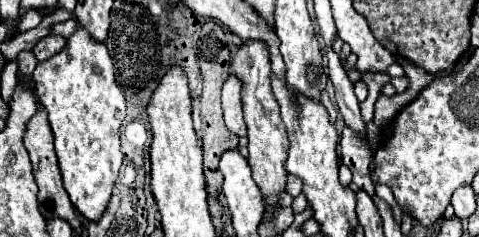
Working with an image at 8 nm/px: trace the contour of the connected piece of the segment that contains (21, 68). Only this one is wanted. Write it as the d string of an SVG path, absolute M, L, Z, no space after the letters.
M20 52L18 54L18 72L22 76L30 78L32 72L34 72L34 68L36 68L36 64L38 64L38 60L36 60L36 56L32 52Z

